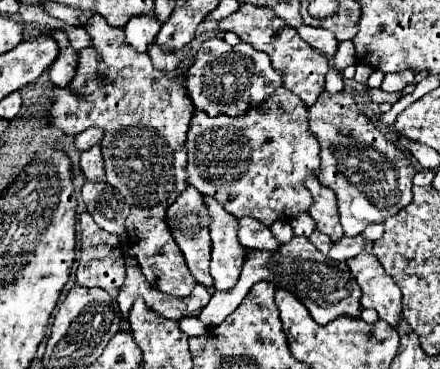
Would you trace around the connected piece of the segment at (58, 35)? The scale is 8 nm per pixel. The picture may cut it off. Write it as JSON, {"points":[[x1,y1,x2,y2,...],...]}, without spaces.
{"points":[[57,30,57,32,51,32,51,36,59,44,59,58,49,68,49,76,51,76,51,82,55,86,67,88,67,84,71,84,71,80,75,76,75,68,77,68,77,62,79,62,79,54,77,54,77,50,71,48,69,38,67,38,65,32]]}

